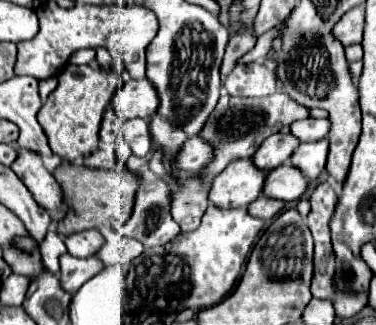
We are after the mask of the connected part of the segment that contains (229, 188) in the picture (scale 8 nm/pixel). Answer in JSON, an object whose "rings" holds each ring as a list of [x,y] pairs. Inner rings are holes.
{"rings":[[[232,160],[216,178],[210,202],[218,208],[244,208],[256,200],[266,182],[266,170],[256,168],[254,160]]]}

